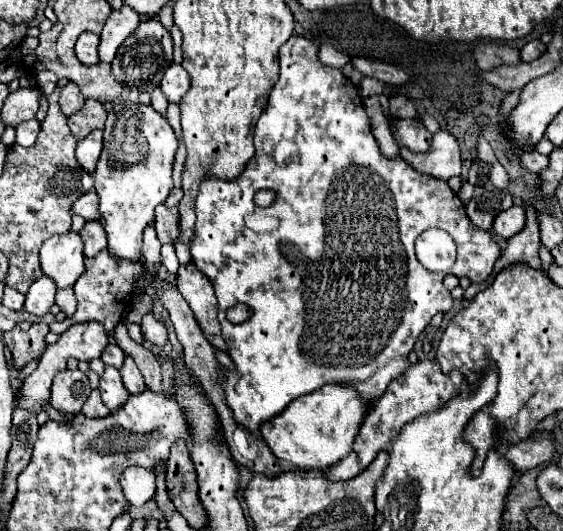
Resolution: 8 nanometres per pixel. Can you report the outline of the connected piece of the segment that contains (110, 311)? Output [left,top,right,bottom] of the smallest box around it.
[49,250,141,335]

